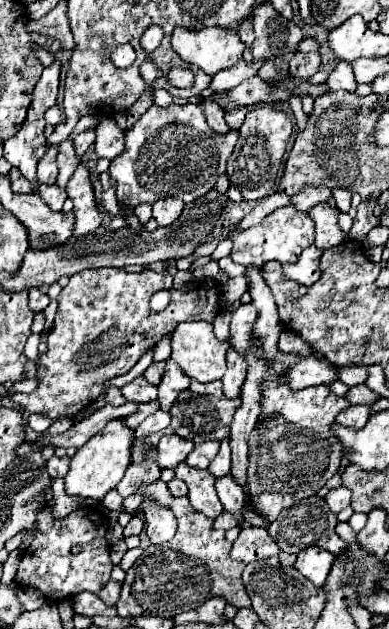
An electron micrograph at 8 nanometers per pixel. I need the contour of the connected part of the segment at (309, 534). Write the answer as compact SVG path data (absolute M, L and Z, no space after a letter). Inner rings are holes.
M313 495L309 499L301 499L293 507L287 507L285 511L281 511L281 515L269 525L267 531L269 531L271 539L279 545L279 549L285 553L297 553L309 545L317 545L317 547L337 555L343 551L345 541L335 533L335 523L337 523L337 515L327 507L325 499Z

